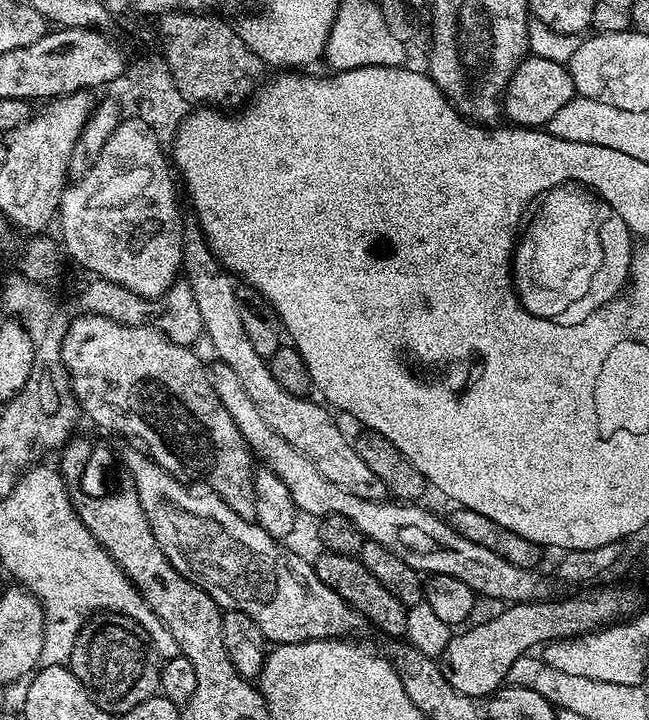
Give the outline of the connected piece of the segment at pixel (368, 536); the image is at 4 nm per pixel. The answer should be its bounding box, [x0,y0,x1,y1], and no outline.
[210,362,557,605]

